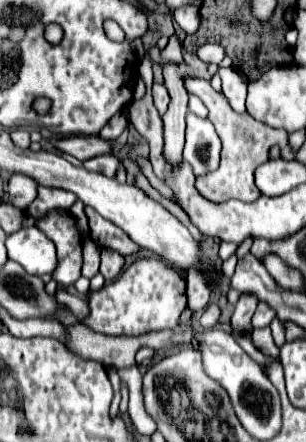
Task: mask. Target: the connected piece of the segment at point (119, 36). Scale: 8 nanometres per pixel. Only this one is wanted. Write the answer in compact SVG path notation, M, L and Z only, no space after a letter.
M106 20L103 23L103 27L104 27L104 31L105 31L107 37L109 37L109 39L111 39L112 41L116 41L116 42L124 41L124 39L125 39L124 32L115 21Z

